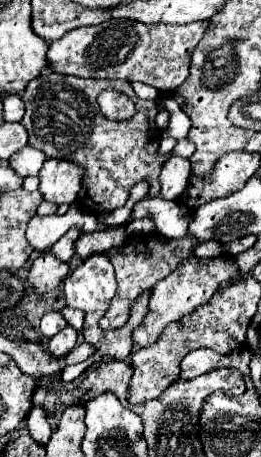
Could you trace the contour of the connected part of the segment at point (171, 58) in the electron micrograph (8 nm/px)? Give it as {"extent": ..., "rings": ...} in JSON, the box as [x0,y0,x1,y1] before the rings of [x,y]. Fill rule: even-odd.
{"extent":[47,18,209,92],"rings":[[[127,18],[119,20],[109,20],[101,22],[97,26],[83,26],[77,30],[71,30],[57,42],[53,42],[47,50],[47,60],[55,72],[61,74],[71,74],[79,78],[125,78],[125,80],[135,80],[143,82],[149,86],[155,86],[159,92],[173,92],[177,86],[181,86],[187,76],[189,76],[189,62],[191,62],[191,52],[203,38],[205,30],[209,28],[207,20],[193,22],[193,24],[143,24],[143,22],[133,22]]]}

